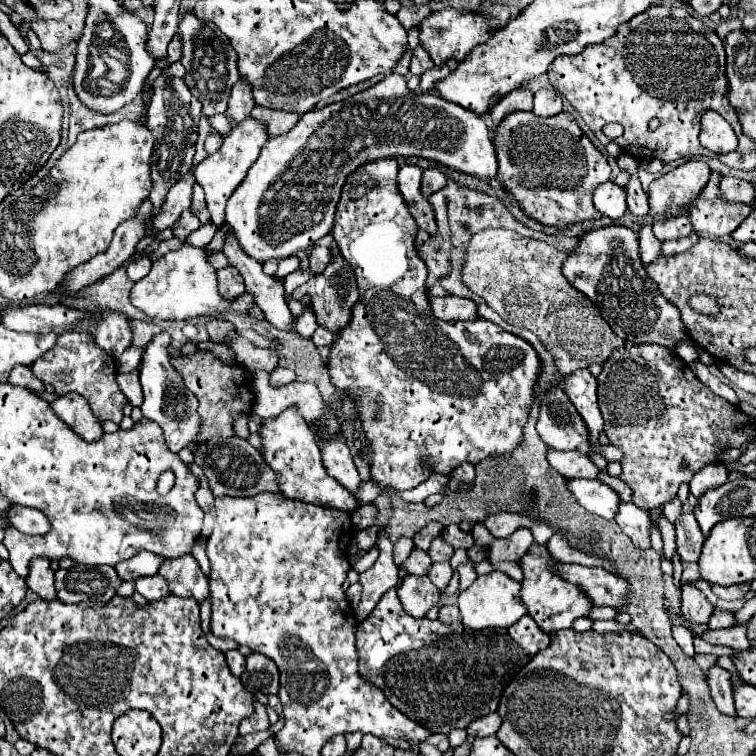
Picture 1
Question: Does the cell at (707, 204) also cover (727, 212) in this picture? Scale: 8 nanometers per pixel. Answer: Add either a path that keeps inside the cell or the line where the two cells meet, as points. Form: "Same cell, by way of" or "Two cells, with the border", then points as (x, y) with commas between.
Same cell, by way of (726, 213)

